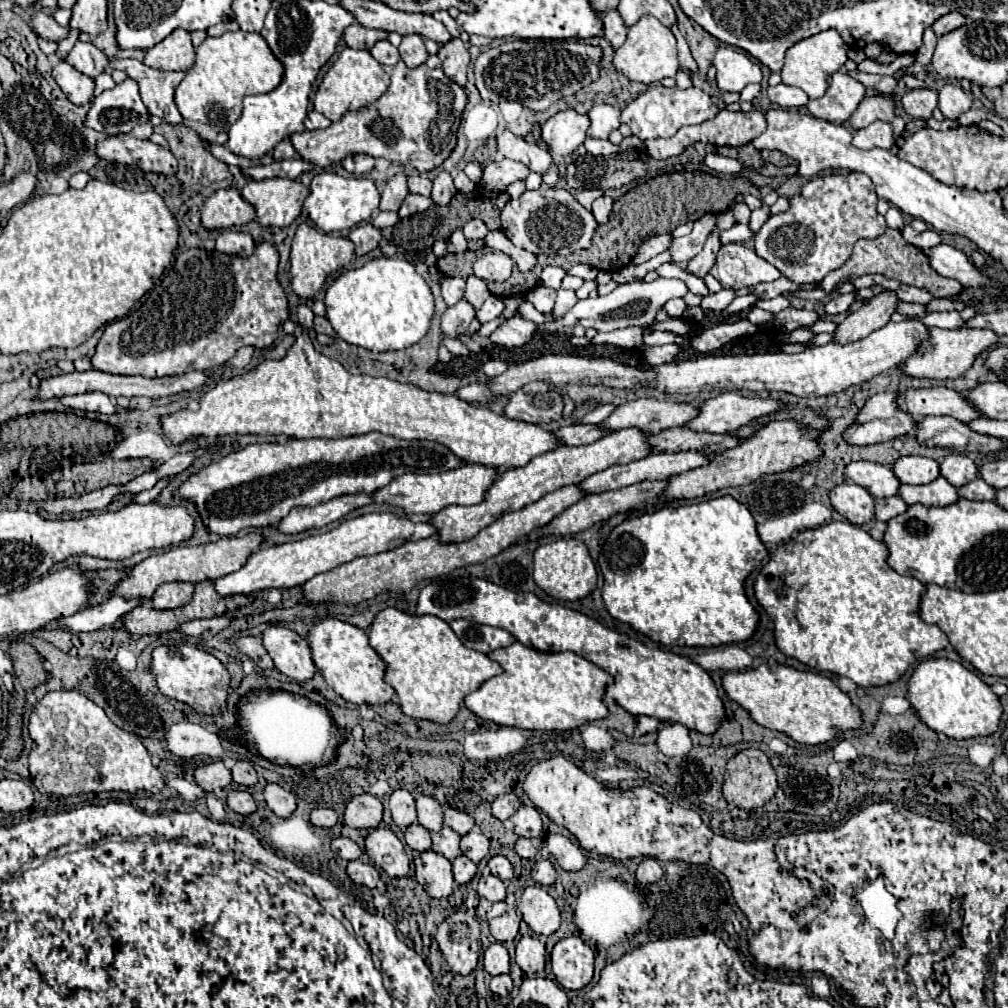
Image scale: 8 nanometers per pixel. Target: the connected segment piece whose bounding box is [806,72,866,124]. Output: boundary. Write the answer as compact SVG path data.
M836 72L830 78L826 94L818 100L810 100L806 108L812 116L820 120L842 124L854 114L864 94L866 94L864 84L860 84L846 72Z

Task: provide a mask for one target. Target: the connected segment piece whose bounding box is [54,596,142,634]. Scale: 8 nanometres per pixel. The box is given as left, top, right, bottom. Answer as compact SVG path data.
M112 596L110 600L84 608L68 618L60 618L54 622L54 626L68 630L68 632L94 632L94 630L104 630L108 626L118 624L118 620L128 614L132 608L136 608L142 600L124 600L120 596Z

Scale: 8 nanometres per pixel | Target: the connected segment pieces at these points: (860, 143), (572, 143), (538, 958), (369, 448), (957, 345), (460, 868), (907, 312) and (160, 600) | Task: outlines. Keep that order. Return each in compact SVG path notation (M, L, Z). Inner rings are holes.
M878 120L878 122L858 130L854 134L852 144L856 148L862 148L862 150L870 150L870 148L886 148L886 150L890 150L892 144L894 144L892 124L886 124L886 122Z
M568 108L546 120L542 126L542 140L556 156L568 156L584 142L588 126L588 116Z
M524 936L516 944L516 964L528 974L542 974L546 964L544 942L536 936Z
M380 432L348 438L288 440L286 444L252 444L230 452L222 460L190 474L174 496L196 504L210 534L234 536L246 528L274 526L296 506L318 506L344 494L372 494L406 472L436 474L464 464L440 442L400 440Z
M928 328L928 342L908 358L908 362L900 364L900 370L910 378L958 378L962 376L972 362L982 354L988 346L996 344L998 336L992 330L980 330L980 328L956 328L956 330L944 330L944 328Z
M458 856L452 862L452 872L454 872L456 884L468 884L476 874L476 864L472 860L468 860L466 856Z
M900 301L896 306L896 312L904 314L904 316L926 316L926 306L922 304L906 304Z
M172 582L160 586L152 596L152 608L156 610L172 610L188 604L192 600L194 584L190 582Z

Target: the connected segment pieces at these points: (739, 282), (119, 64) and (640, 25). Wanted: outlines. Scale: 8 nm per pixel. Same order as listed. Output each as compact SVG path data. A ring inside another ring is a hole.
M724 244L716 256L710 274L724 288L748 288L760 282L774 282L782 272L770 262L764 262L752 248L744 244Z
M134 58L128 60L110 60L112 68L116 70L124 70L130 78L138 80L140 86L140 96L144 100L144 104L148 106L150 114L160 116L164 122L176 126L182 124L184 118L178 112L176 104L174 104L174 90L178 88L178 84L184 78L184 72L162 72L156 68L146 66L144 62L138 62Z
M644 16L640 18L630 30L628 30L628 38L626 42L614 52L614 60L612 60L614 68L624 74L628 80L634 82L642 82L642 84L654 84L660 82L666 76L676 76L676 72L680 70L678 64L678 50L676 50L676 38L670 32L670 28L666 28L664 24L660 24L654 16Z

